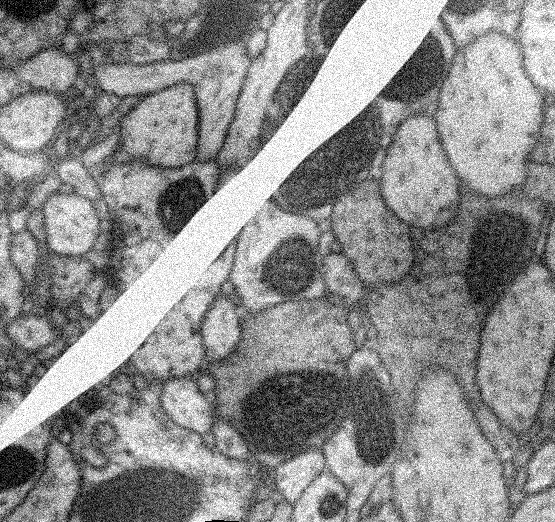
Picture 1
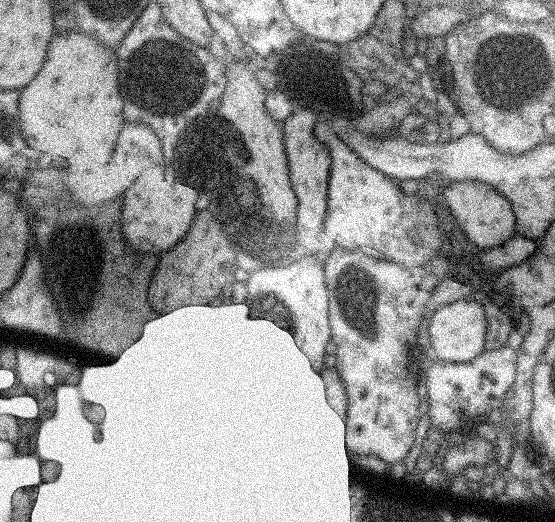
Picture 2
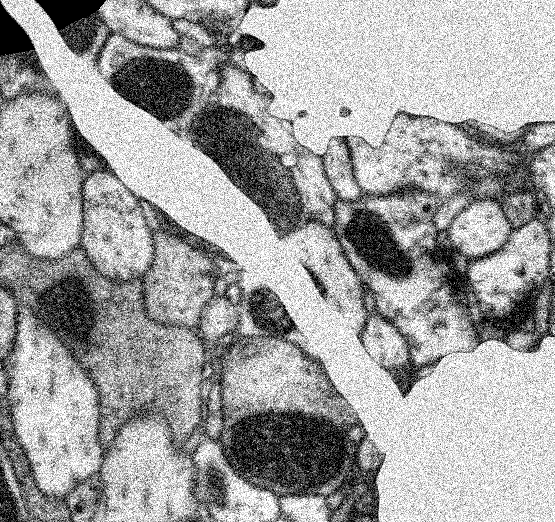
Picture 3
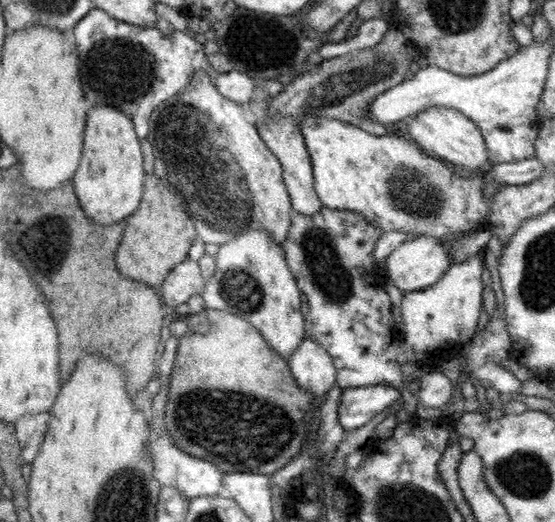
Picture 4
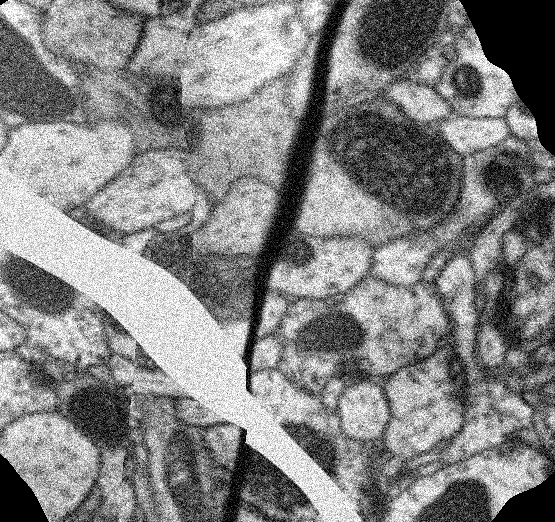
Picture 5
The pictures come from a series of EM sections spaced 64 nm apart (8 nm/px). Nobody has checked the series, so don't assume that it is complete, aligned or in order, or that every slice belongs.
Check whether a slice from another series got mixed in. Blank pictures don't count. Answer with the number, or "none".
none

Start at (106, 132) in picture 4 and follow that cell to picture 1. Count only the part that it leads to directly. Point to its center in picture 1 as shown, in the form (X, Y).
(417, 184)

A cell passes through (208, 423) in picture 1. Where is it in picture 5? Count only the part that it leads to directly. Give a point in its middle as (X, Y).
(495, 412)

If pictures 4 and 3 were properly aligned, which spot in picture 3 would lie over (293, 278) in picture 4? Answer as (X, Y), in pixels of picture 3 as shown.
(351, 270)

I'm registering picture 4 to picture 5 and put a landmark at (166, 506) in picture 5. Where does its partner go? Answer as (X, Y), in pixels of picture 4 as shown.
(349, 58)

